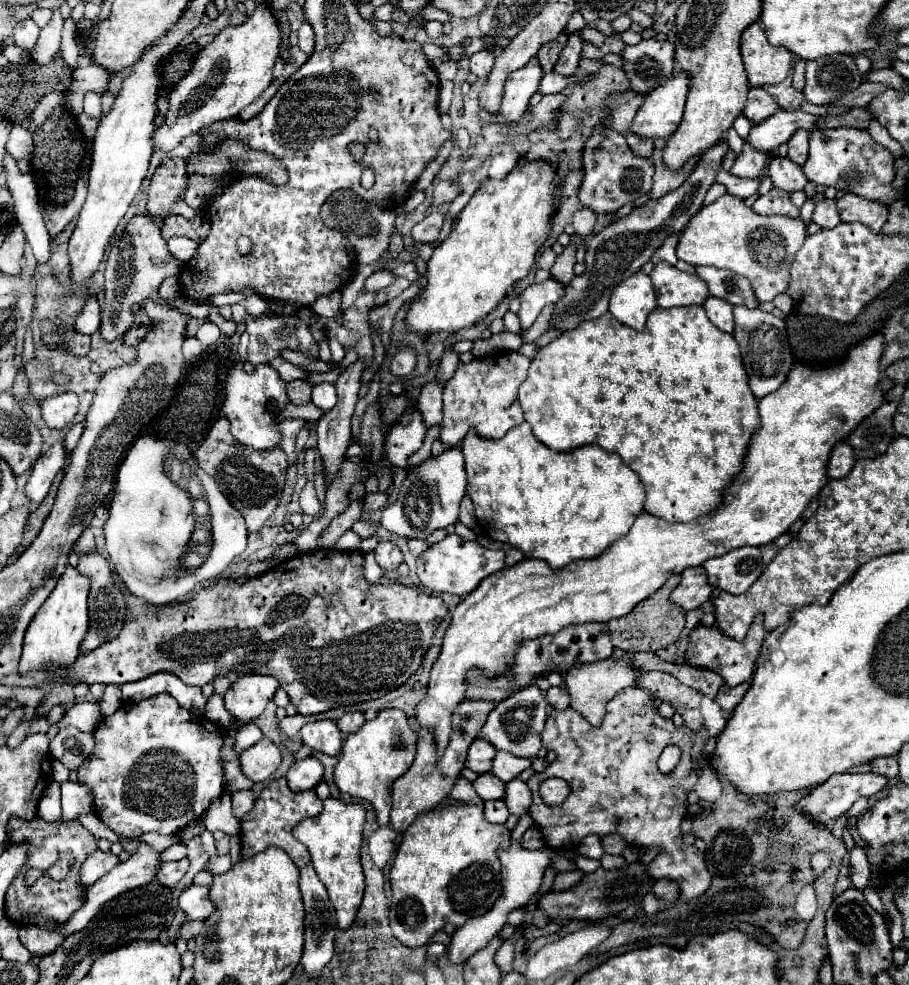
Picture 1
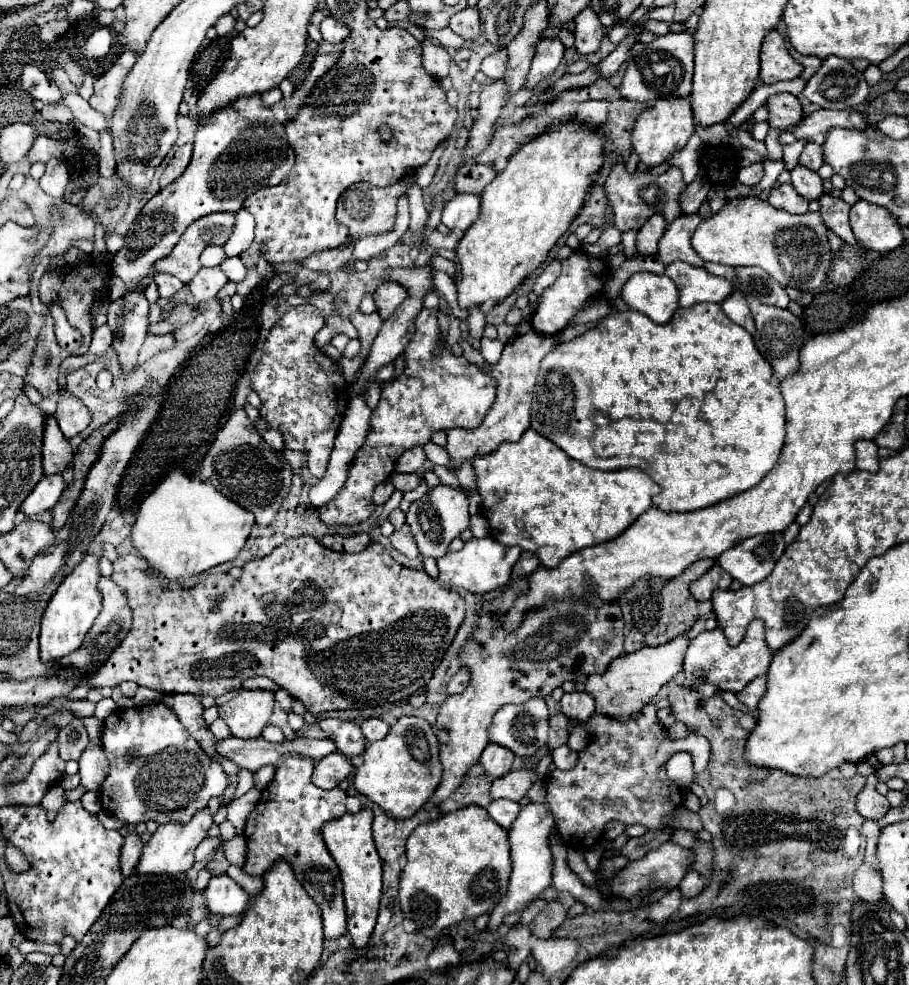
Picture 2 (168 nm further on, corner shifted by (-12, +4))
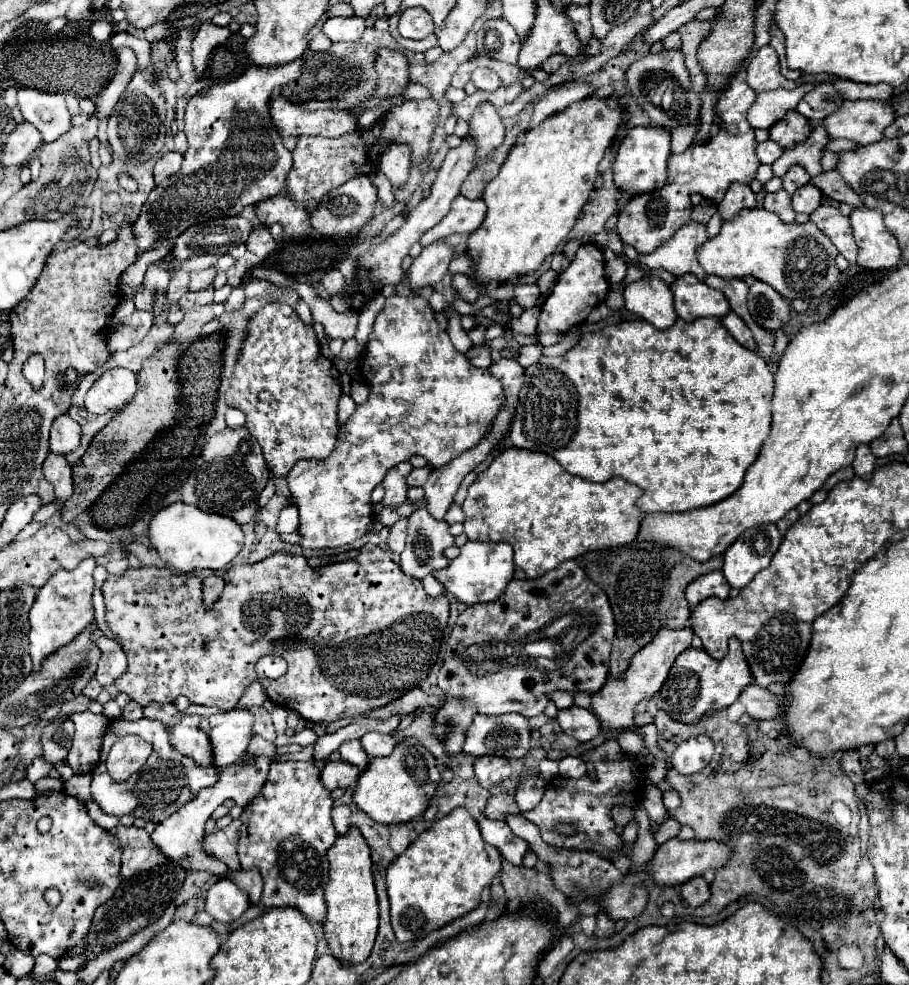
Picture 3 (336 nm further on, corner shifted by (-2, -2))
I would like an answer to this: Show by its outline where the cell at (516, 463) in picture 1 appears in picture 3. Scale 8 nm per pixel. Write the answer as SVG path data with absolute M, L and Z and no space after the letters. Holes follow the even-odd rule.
M508 447L500 451L490 467L480 473L468 487L468 495L462 503L466 513L464 533L470 541L510 543L514 547L516 567L524 569L528 579L536 579L558 567L562 561L576 559L586 551L600 551L606 547L620 547L630 543L636 537L644 517L642 511L634 505L640 495L642 489L634 487L622 477L614 477L608 483L590 483L578 475L562 471L562 465L550 455Z

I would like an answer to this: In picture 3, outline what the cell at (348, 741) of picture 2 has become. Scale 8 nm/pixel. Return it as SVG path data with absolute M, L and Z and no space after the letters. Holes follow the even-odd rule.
M346 741L340 745L340 755L342 755L342 761L350 763L350 765L356 765L358 769L364 769L366 763L368 763L368 755L366 751L362 749L360 741Z

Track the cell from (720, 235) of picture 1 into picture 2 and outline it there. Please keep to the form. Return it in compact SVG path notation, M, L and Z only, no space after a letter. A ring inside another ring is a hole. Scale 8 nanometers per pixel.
M746 197L746 199L734 199L726 203L716 215L704 219L692 237L692 247L704 261L722 263L730 267L746 267L756 265L768 271L782 287L794 287L798 291L814 291L826 281L828 265L832 263L832 249L826 239L826 225L822 223L820 213L804 213L804 215L792 215L788 211L774 209L768 201L762 201L758 197Z

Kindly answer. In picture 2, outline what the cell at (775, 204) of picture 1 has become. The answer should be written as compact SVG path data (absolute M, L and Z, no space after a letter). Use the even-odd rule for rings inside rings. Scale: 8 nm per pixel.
M786 183L786 185L780 185L778 189L774 189L768 197L768 203L774 205L776 209L784 209L794 215L802 215L808 211L808 201L796 193L792 183Z

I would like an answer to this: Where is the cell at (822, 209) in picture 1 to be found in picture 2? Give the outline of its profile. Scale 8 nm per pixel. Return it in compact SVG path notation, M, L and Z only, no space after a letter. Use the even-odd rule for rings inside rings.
M822 195L820 197L820 215L824 225L836 233L844 243L854 245L854 233L850 229L848 223L848 213L850 213L850 205L846 201L842 201L840 197L832 197L832 195Z

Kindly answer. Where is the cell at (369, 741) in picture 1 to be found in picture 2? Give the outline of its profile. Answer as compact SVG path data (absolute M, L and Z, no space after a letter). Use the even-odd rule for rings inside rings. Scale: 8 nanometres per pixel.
M400 717L384 739L368 743L362 755L364 763L354 775L354 787L388 813L388 817L408 819L424 807L440 783L442 765L438 755L440 747L432 725L420 717Z

